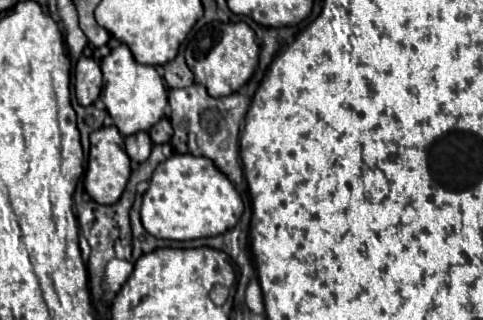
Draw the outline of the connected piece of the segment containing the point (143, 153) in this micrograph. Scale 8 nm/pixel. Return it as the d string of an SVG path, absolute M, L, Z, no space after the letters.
M136 132L126 138L126 154L136 162L144 162L150 156L150 150L152 150L152 140L148 132Z

